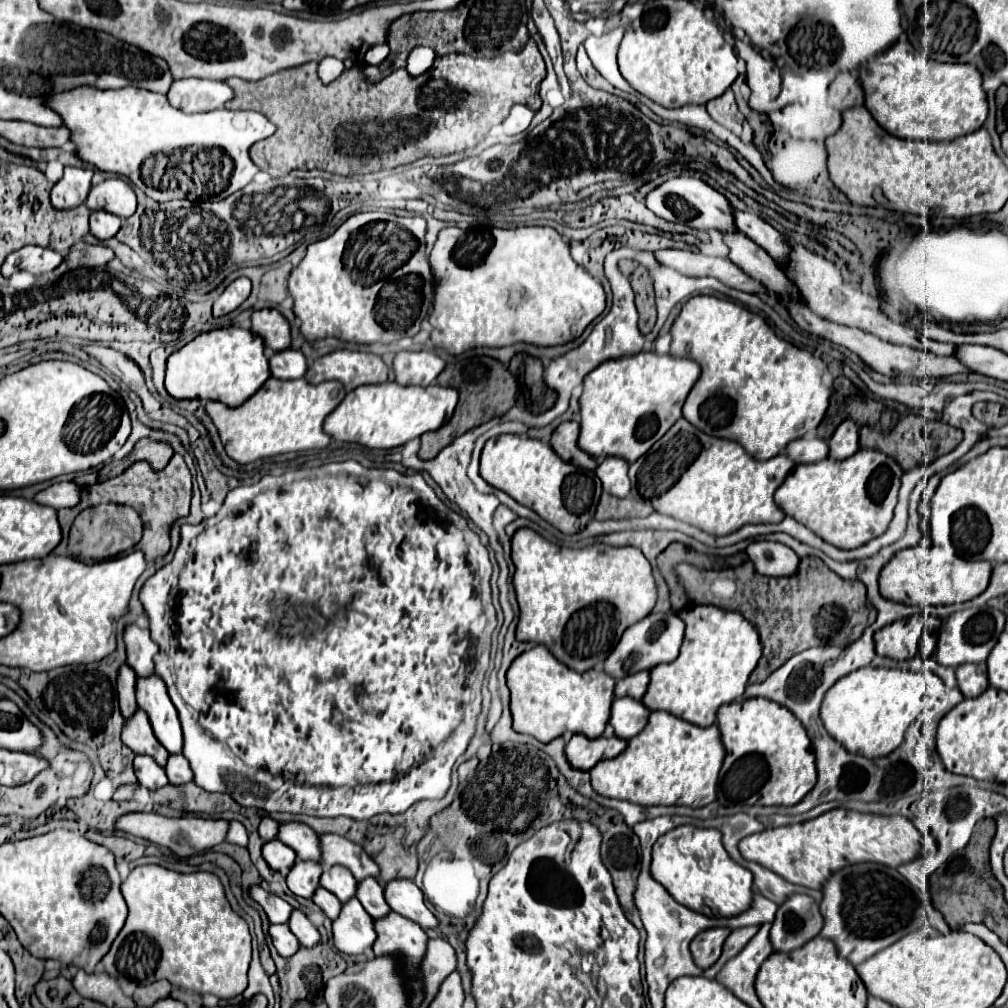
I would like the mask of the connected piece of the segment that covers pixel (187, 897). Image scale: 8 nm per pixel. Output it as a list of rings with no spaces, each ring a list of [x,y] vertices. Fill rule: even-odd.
[[[141,865],[121,883],[121,893],[129,915],[109,953],[101,961],[105,973],[119,981],[127,997],[131,997],[137,985],[151,985],[159,979],[167,979],[171,985],[197,991],[199,995],[213,993],[219,999],[233,999],[247,989],[247,969],[251,961],[249,927],[227,903],[217,875],[205,871],[179,873],[161,865]]]

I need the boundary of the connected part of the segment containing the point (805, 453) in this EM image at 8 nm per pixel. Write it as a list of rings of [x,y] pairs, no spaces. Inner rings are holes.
[[[805,435],[801,439],[795,439],[787,445],[787,457],[791,457],[793,463],[817,463],[823,461],[829,455],[829,445],[827,441]]]

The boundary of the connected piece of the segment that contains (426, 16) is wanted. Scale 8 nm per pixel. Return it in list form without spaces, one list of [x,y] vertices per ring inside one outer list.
[[[463,3],[453,9],[453,11],[419,11],[419,13],[411,13],[411,15],[403,15],[393,23],[393,31],[389,29],[389,47],[391,53],[389,57],[379,65],[379,67],[365,67],[363,75],[365,79],[371,83],[381,81],[383,77],[391,75],[395,69],[405,67],[407,65],[407,55],[417,47],[417,45],[427,45],[431,47],[437,55],[449,55],[449,53],[465,53],[469,57],[475,57],[475,53],[467,53],[467,49],[463,49],[463,33],[459,33],[459,21],[455,21],[455,17],[459,17],[459,9],[463,9]]]

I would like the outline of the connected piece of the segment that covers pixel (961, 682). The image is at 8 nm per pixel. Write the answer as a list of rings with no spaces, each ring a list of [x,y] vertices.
[[[985,663],[959,665],[955,675],[957,675],[957,685],[959,685],[959,691],[963,693],[963,697],[977,697],[989,687]]]

